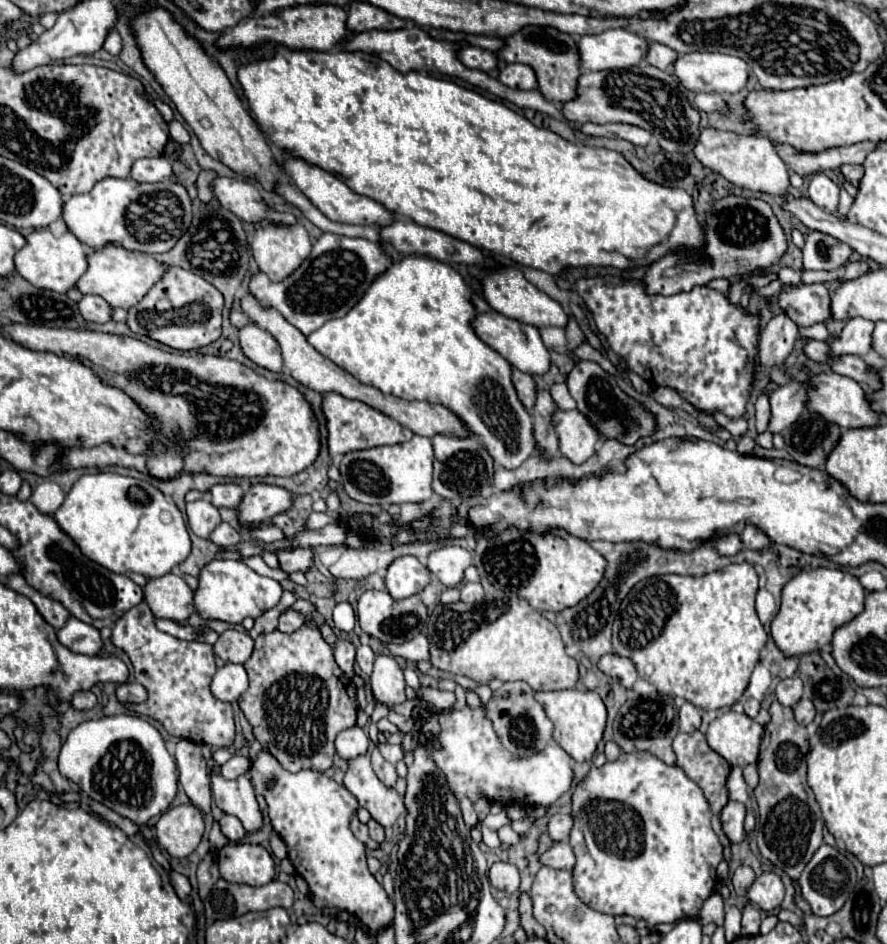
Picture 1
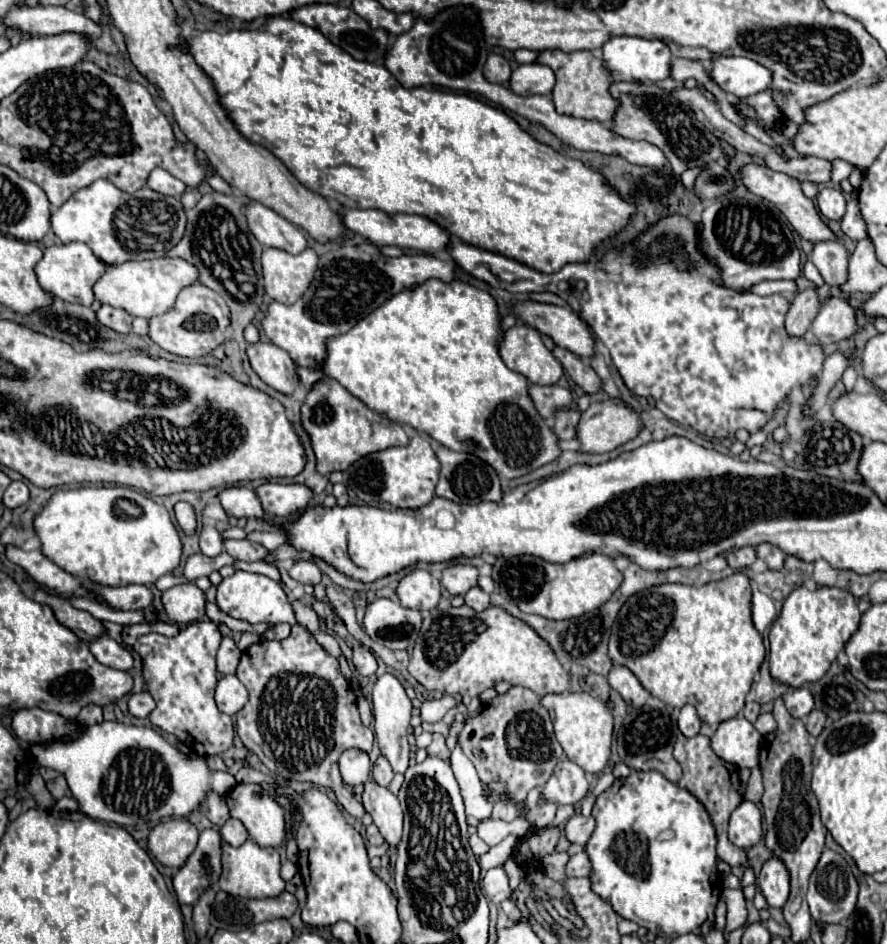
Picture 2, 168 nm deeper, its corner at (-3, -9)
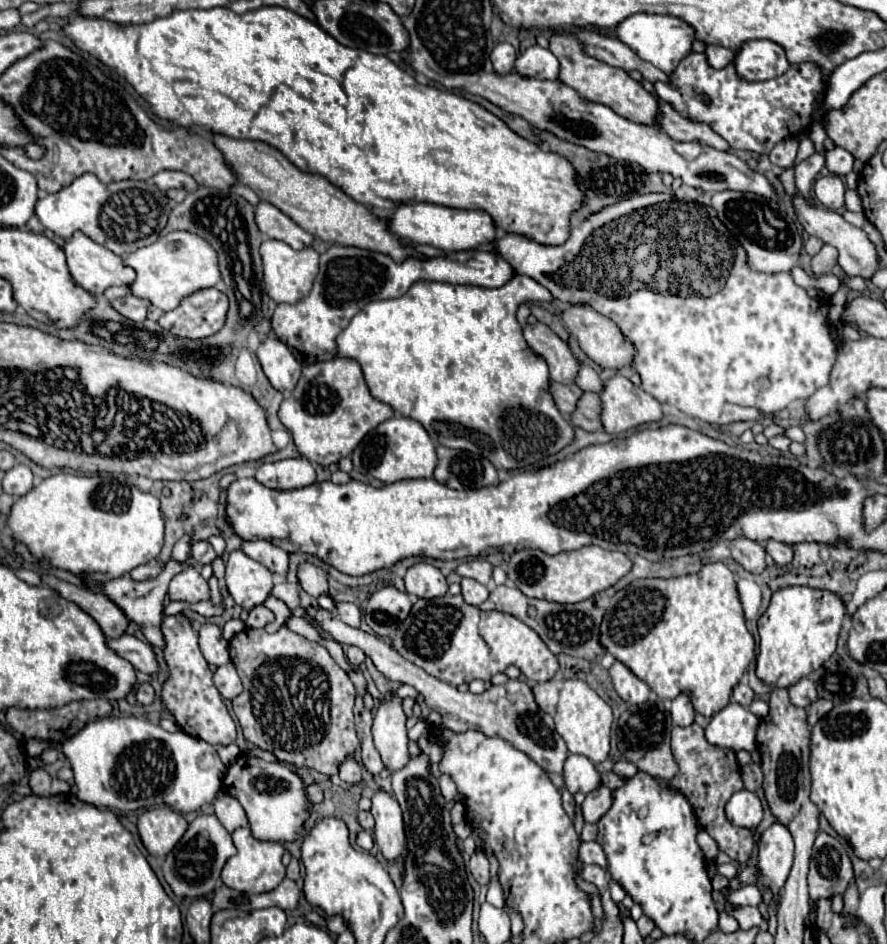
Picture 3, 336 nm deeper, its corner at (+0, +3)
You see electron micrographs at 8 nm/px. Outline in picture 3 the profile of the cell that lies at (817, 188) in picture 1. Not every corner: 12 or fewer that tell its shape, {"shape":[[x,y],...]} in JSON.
{"shape":[[819,176],[815,198],[829,210],[843,208],[845,184],[839,176]]}

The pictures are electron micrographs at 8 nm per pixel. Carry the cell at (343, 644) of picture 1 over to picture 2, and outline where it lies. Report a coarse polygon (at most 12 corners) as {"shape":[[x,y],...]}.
{"shape":[[236,570],[216,588],[228,616],[298,624],[282,586]]}

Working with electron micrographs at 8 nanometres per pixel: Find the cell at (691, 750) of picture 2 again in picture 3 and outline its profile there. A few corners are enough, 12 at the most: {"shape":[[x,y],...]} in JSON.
{"shape":[[695,722],[671,730],[681,792],[697,824],[737,864],[753,852],[725,804],[743,790],[735,752]]}

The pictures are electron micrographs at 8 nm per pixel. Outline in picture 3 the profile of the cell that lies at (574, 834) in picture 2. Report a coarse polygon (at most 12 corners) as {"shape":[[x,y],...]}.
{"shape":[[599,786],[581,804],[585,822],[599,818],[613,804],[613,790]]}

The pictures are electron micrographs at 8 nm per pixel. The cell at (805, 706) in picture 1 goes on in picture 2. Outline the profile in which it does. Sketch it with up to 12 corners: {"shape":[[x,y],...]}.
{"shape":[[812,710],[806,718],[806,730],[810,736],[822,732],[826,714]]}

